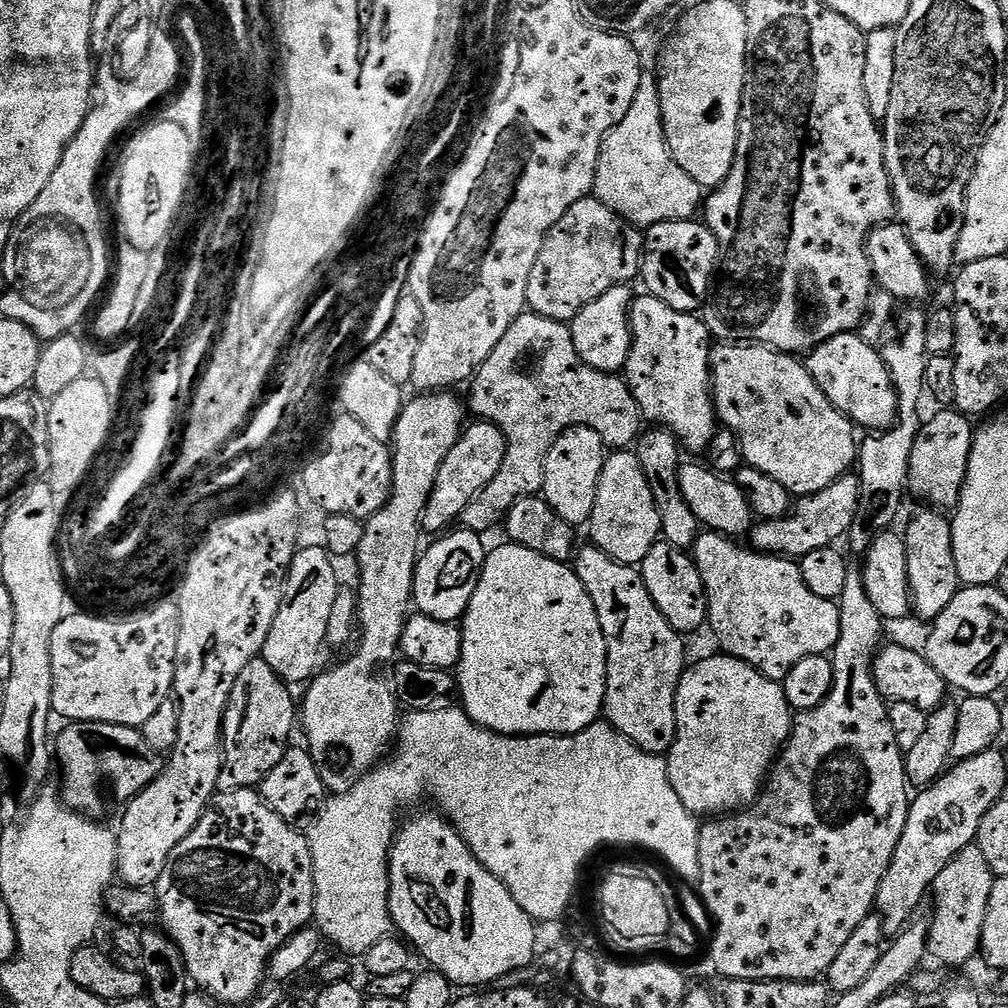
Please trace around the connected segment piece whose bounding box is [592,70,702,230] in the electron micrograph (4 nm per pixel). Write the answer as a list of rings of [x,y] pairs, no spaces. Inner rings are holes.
[[[645,70],[638,94],[630,102],[626,118],[606,134],[598,154],[596,177],[592,187],[595,199],[601,200],[612,212],[641,230],[658,222],[691,220],[702,204],[702,189],[674,158],[664,137],[664,119],[660,101],[660,82],[655,71]]]

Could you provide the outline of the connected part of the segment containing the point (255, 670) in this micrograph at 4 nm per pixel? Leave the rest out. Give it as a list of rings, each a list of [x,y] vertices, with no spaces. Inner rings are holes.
[[[257,658],[250,662],[250,666],[246,666],[246,670],[242,670],[242,674],[238,674],[238,678],[234,682],[234,690],[228,699],[228,709],[224,715],[224,769],[220,775],[220,788],[231,790],[233,788],[251,788],[255,789],[266,778],[266,774],[270,774],[270,770],[274,770],[274,766],[278,766],[278,762],[282,762],[282,758],[288,753],[292,740],[292,727],[296,724],[296,708],[298,712],[298,704],[292,701],[289,685],[281,680],[280,675],[274,670],[270,670],[270,666],[263,658]]]

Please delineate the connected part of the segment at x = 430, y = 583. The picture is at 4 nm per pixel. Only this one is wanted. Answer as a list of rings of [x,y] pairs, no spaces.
[[[449,531],[423,549],[416,561],[416,577],[412,583],[412,598],[419,615],[447,624],[463,621],[470,598],[474,598],[474,590],[478,590],[486,555],[481,533],[459,531]]]

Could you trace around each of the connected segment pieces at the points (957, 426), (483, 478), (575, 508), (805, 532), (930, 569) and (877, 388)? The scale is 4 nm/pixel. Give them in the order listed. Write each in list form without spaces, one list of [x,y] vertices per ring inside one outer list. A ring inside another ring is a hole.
[[[949,410],[940,412],[923,421],[919,434],[914,442],[914,454],[910,454],[908,486],[911,495],[920,500],[933,500],[940,510],[955,509],[960,501],[966,470],[970,462],[974,424],[963,412]]]
[[[487,422],[472,423],[476,424],[469,423],[461,431],[460,441],[448,451],[442,462],[438,478],[434,482],[434,490],[426,502],[426,510],[422,517],[422,528],[425,533],[440,534],[449,526],[455,525],[468,503],[492,481],[494,474],[498,474],[506,458],[508,443],[502,430]],[[447,524],[452,525],[447,526]]]
[[[581,424],[567,428],[546,454],[542,498],[550,508],[573,526],[587,525],[592,519],[594,498],[598,494],[598,478],[606,459],[606,445],[594,430]]]
[[[859,475],[841,476],[830,486],[826,486],[826,490],[818,490],[813,496],[797,499],[788,515],[780,516],[777,520],[761,519],[750,533],[751,547],[757,552],[789,558],[799,558],[814,550],[831,548],[847,537],[858,514],[859,505]]]
[[[931,511],[918,513],[904,536],[904,545],[908,551],[912,607],[915,615],[917,617],[920,615],[925,622],[936,620],[938,614],[942,614],[942,610],[946,610],[946,606],[950,606],[954,594],[959,592],[962,587],[954,562],[952,525],[949,517],[943,511]]]
[[[843,332],[827,340],[825,344],[818,345],[813,352],[807,353],[806,367],[816,379],[816,384],[826,394],[826,398],[830,398],[832,405],[843,412],[853,425],[861,429],[868,428],[864,430],[887,430],[895,424],[898,415],[898,398],[892,376],[888,373],[888,367],[884,364],[879,351],[875,347],[871,348],[860,334]]]

